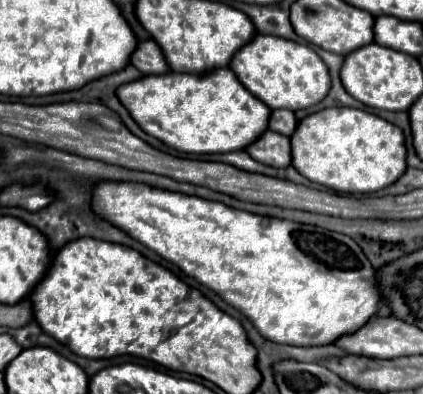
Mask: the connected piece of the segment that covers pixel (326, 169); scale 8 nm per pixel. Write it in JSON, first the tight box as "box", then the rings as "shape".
{"box":[293,107,407,195],"shape":[[[331,107],[299,121],[293,137],[293,167],[313,183],[339,193],[369,195],[393,185],[407,171],[403,131],[361,109]]]}

